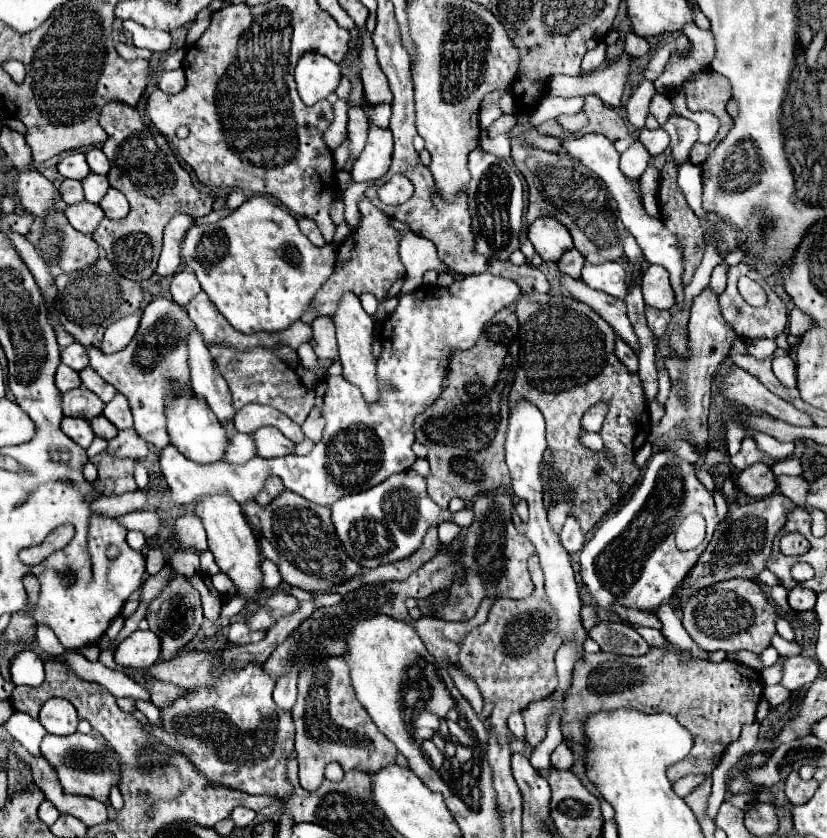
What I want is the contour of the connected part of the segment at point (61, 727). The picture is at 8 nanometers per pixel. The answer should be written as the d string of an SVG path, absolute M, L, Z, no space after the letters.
M51 698L43 704L41 714L39 714L39 722L43 724L43 728L49 734L67 736L77 730L79 718L77 718L77 712L69 700Z

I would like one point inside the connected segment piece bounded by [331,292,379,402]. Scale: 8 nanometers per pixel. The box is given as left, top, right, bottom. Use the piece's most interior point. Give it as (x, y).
(354, 326)

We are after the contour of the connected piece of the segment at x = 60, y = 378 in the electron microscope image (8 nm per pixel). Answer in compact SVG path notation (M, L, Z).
M61 364L57 368L57 376L55 376L55 384L61 392L67 392L67 390L73 390L73 388L79 388L81 386L81 378L79 374L73 370L73 368L67 368L65 364Z

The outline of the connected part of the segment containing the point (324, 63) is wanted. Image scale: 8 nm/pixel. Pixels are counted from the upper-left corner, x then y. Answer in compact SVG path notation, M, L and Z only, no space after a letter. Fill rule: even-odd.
M307 52L297 62L295 82L299 96L307 106L313 106L315 102L335 92L339 80L341 80L341 66L317 52Z

